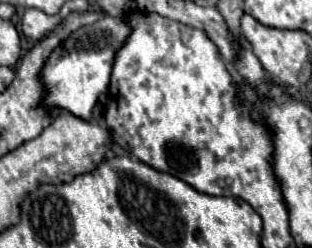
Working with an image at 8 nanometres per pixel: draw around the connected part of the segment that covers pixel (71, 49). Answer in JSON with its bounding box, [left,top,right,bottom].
[41,16,131,120]

